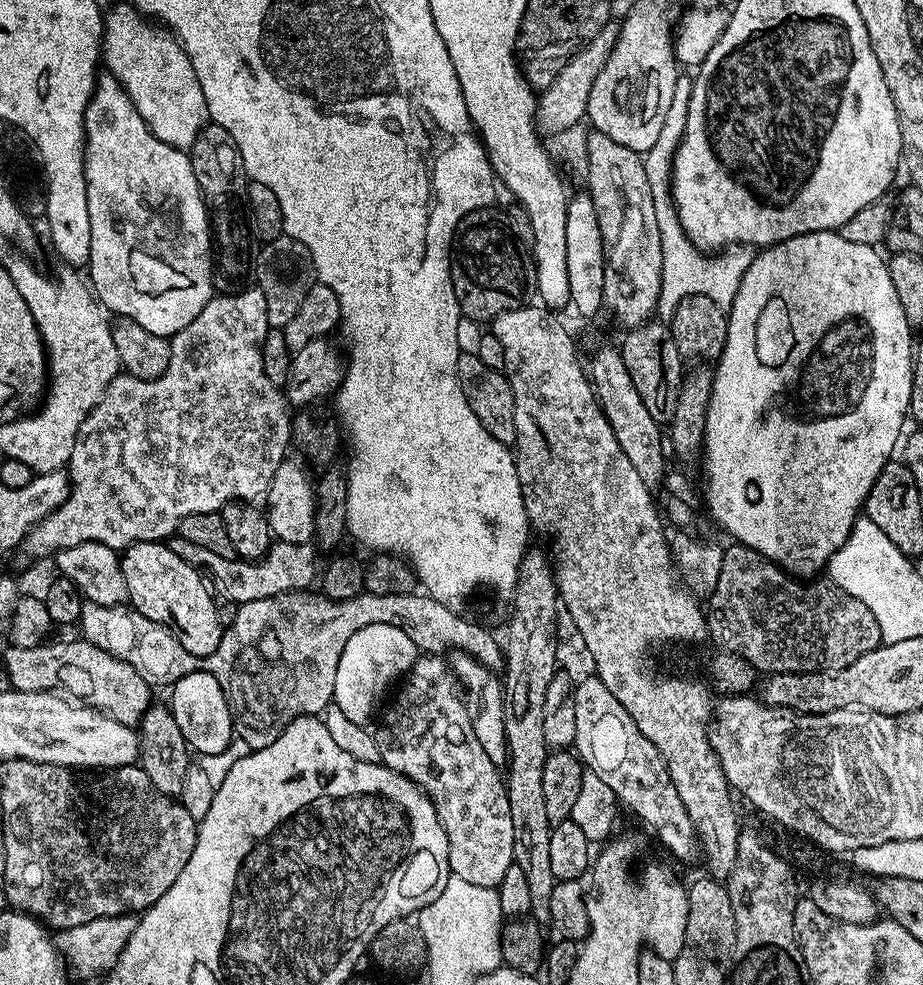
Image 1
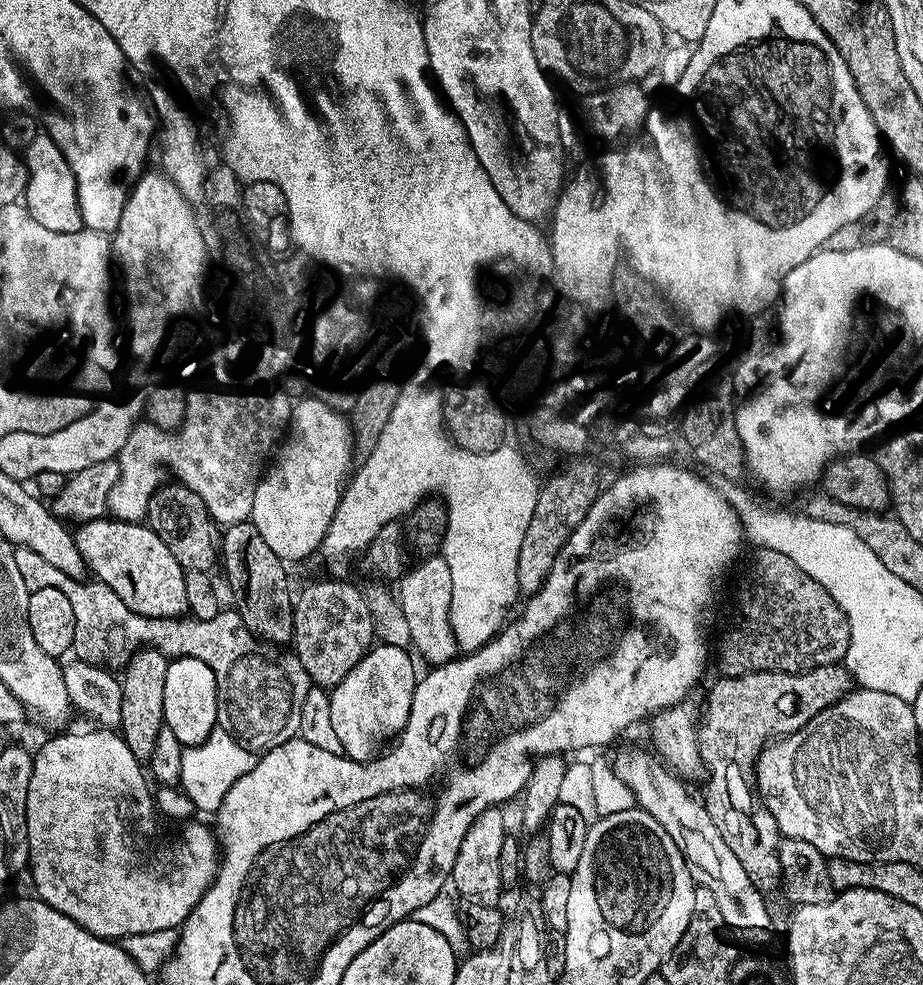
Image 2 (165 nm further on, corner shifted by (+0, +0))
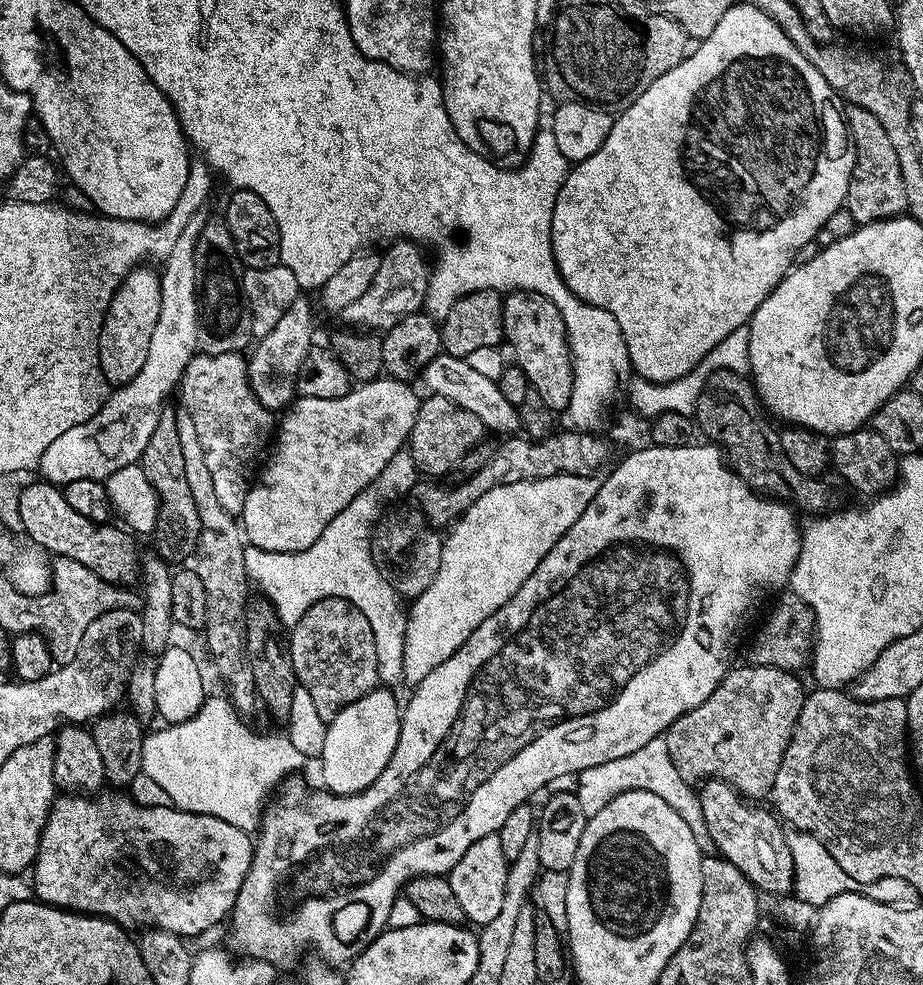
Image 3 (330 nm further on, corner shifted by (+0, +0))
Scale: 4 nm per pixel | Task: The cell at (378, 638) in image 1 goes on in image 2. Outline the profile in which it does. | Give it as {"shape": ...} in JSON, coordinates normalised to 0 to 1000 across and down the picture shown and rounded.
{"shape":[[[411,654],[400,658],[395,666],[358,703],[358,733],[366,744],[366,753],[371,753],[372,766],[378,772],[402,772],[417,756],[432,748],[444,729],[449,701],[453,697],[452,671],[441,657],[438,659],[429,654]]]}

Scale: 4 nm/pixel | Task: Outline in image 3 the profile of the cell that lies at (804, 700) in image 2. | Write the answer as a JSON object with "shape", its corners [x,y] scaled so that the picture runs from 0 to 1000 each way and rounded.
{"shape":[[[805,676],[806,678],[794,677],[782,688],[782,692],[774,701],[774,705],[769,705],[769,709],[765,709],[765,713],[761,713],[761,717],[756,717],[752,721],[742,723],[741,726],[733,729],[732,732],[724,738],[717,750],[722,753],[722,761],[726,761],[726,774],[730,774],[730,778],[735,781],[735,786],[739,786],[739,790],[746,794],[762,794],[765,792],[784,792],[803,808],[815,814],[823,814],[827,810],[835,809],[836,799],[839,798],[839,790],[843,790],[843,778],[847,778],[847,770],[852,765],[852,757],[858,748],[860,737],[865,733],[865,725],[871,716],[873,698],[867,695],[866,685],[857,682],[849,682],[846,678],[817,678],[814,676]]]}

